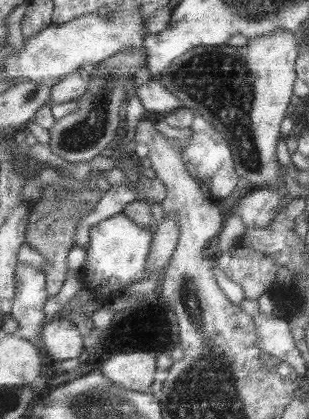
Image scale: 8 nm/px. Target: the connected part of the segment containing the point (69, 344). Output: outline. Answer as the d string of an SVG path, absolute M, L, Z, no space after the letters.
M65 316L47 321L41 333L41 340L48 360L75 359L84 352L83 335L77 328L76 321Z

